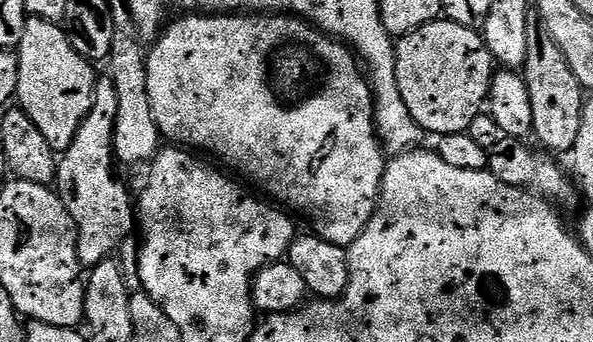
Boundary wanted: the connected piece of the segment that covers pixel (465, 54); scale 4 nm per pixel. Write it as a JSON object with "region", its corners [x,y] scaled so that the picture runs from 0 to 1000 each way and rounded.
{"region":[[[740,50],[676,105],[668,155],[668,249],[688,330],[727,398],[791,386],[796,354],[815,333],[826,287],[826,234],[836,216],[830,155],[801,82],[769,73]]]}

